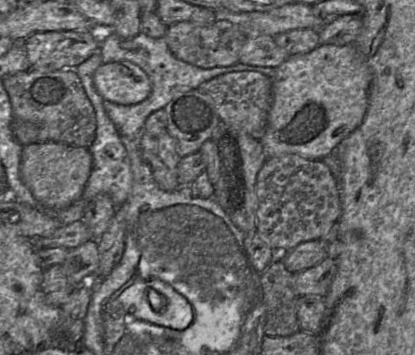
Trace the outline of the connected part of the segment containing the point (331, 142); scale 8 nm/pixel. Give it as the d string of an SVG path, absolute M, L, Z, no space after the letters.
M320 44L308 53L289 57L275 69L271 107L259 139L267 159L284 154L321 159L334 153L339 143L363 122L371 75L354 44Z

